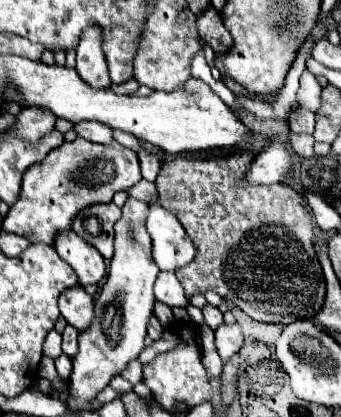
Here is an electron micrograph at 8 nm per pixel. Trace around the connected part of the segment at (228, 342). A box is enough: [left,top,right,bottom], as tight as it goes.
[214,323,244,361]

